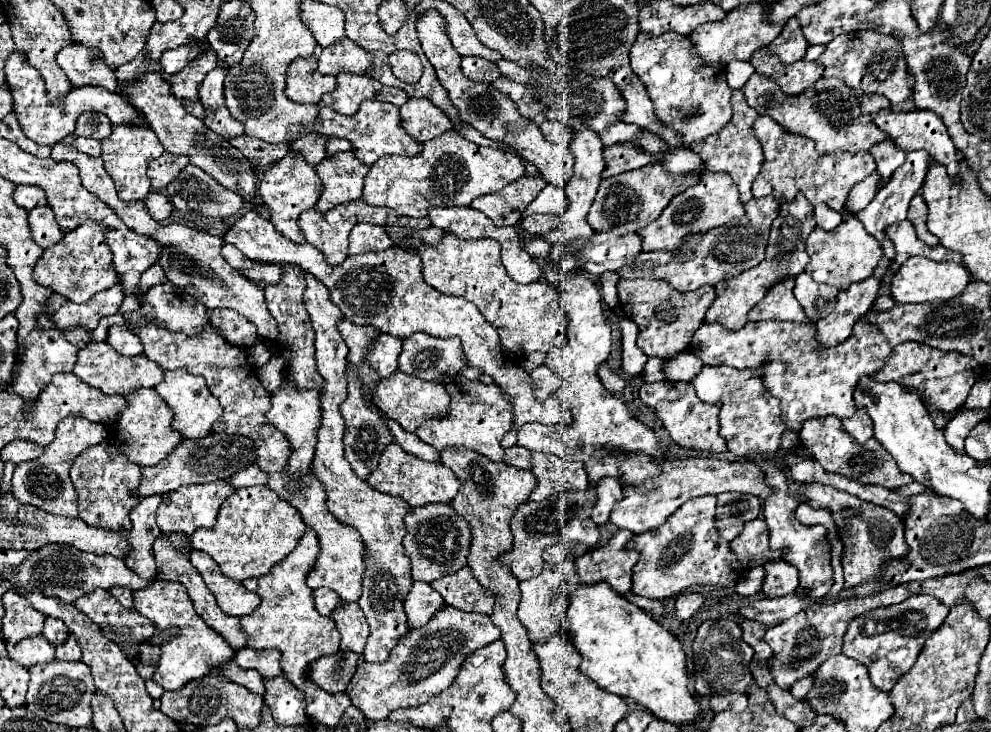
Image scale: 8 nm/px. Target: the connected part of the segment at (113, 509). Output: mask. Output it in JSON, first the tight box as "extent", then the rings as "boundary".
{"extent":[70,440,140,532],"boundary":[[[104,440],[88,450],[84,450],[72,464],[70,468],[70,478],[72,484],[78,492],[78,510],[80,518],[88,522],[88,526],[104,526],[108,530],[120,530],[128,532],[132,522],[130,522],[130,510],[140,502],[132,494],[136,490],[136,484],[140,482],[140,466],[128,462],[124,454],[110,442]]]}

